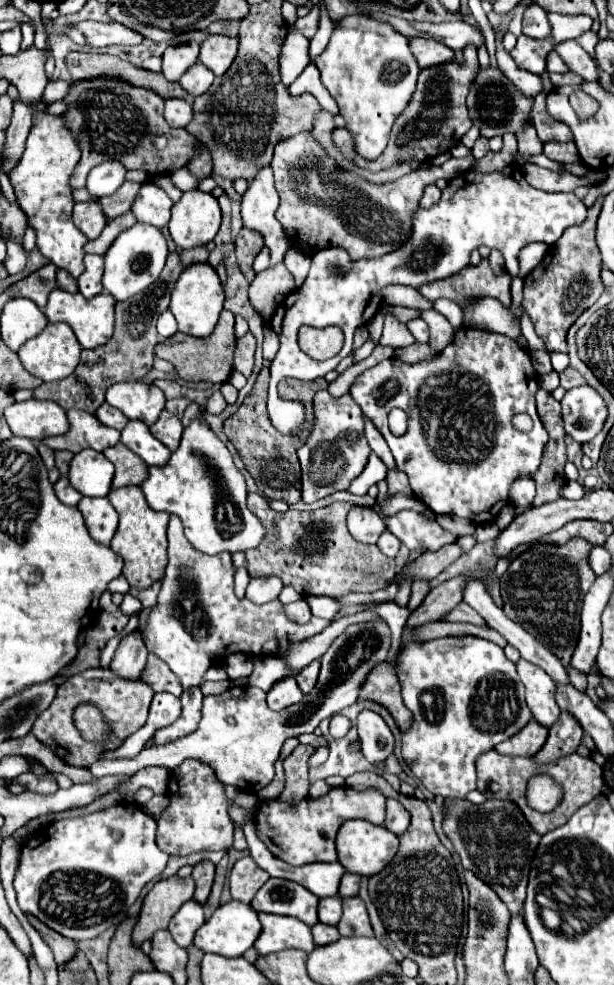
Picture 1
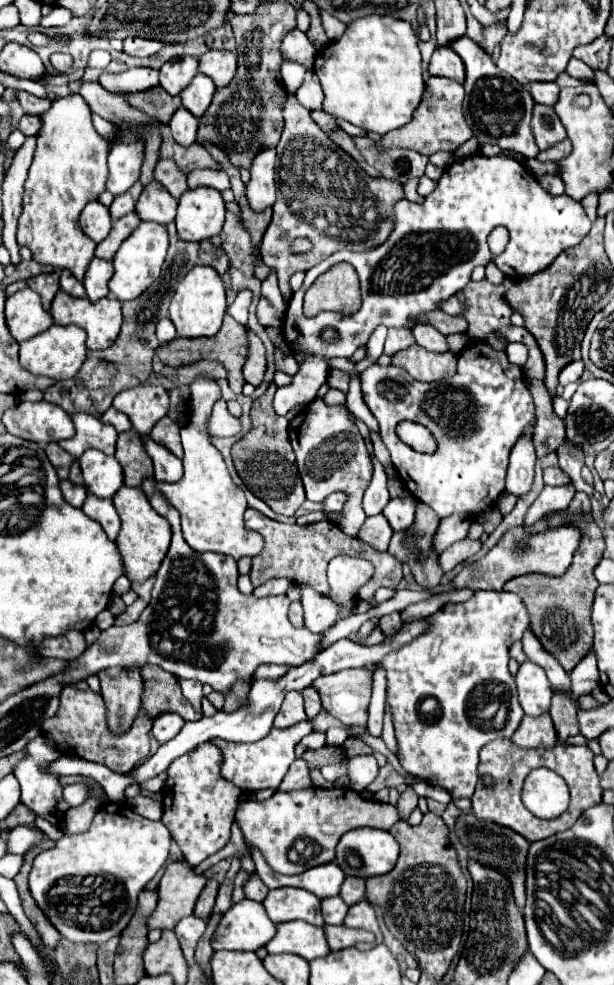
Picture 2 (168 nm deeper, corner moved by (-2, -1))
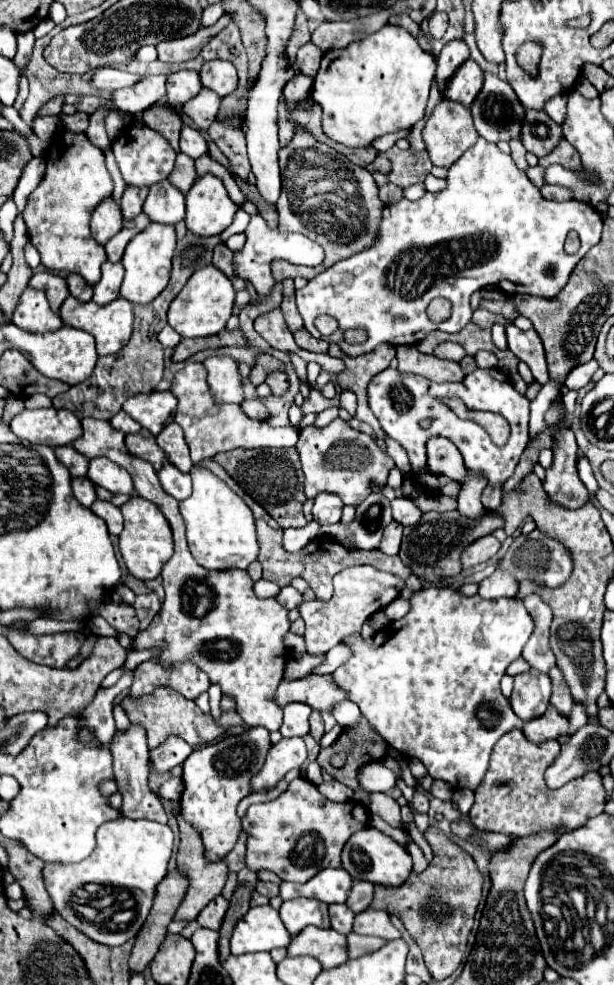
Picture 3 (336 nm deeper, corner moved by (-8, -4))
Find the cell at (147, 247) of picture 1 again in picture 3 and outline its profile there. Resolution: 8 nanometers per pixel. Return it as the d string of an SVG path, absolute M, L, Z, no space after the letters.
M149 224L139 232L125 248L121 264L125 266L125 278L121 284L121 296L131 304L149 304L169 282L171 258L175 252L175 228L167 224Z

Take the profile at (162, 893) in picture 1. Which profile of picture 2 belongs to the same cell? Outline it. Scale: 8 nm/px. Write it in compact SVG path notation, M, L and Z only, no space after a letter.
M171 861L171 863L167 863L167 869L165 869L165 873L161 877L161 883L159 883L157 909L153 911L153 915L147 921L149 929L173 929L183 917L193 915L195 901L197 901L199 893L203 891L205 883L207 883L207 877L205 875L197 875L185 861Z

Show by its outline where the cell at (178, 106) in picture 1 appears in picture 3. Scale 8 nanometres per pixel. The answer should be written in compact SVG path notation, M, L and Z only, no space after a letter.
M183 126L183 130L181 130L181 152L191 156L193 160L207 152L207 142L199 130L195 130L191 126Z

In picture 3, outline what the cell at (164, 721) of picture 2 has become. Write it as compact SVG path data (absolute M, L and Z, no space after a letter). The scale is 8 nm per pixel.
M169 736L159 748L151 750L151 762L159 772L169 772L173 766L183 764L193 750L181 736Z

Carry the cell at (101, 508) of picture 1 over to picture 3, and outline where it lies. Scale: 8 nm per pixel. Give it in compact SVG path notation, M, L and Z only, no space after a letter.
M95 500L95 502L91 504L91 510L93 510L99 518L105 520L105 524L109 526L109 532L111 532L111 534L115 534L115 536L121 534L121 530L123 530L123 516L121 516L121 510L119 510L115 504L105 502L105 500Z

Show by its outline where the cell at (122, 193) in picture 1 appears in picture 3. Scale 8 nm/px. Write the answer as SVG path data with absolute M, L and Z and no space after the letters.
M129 186L125 188L125 194L121 198L121 214L123 214L123 220L131 220L137 214L141 214L145 196L147 196L147 188L129 188Z

